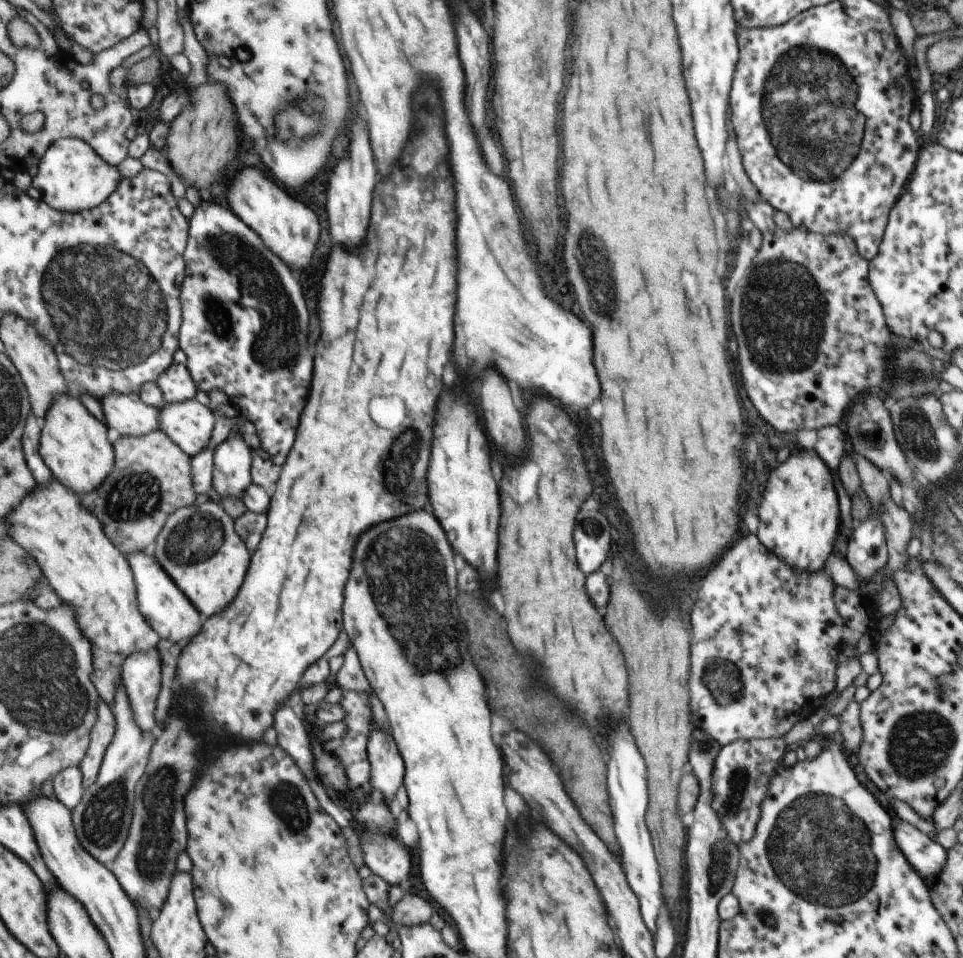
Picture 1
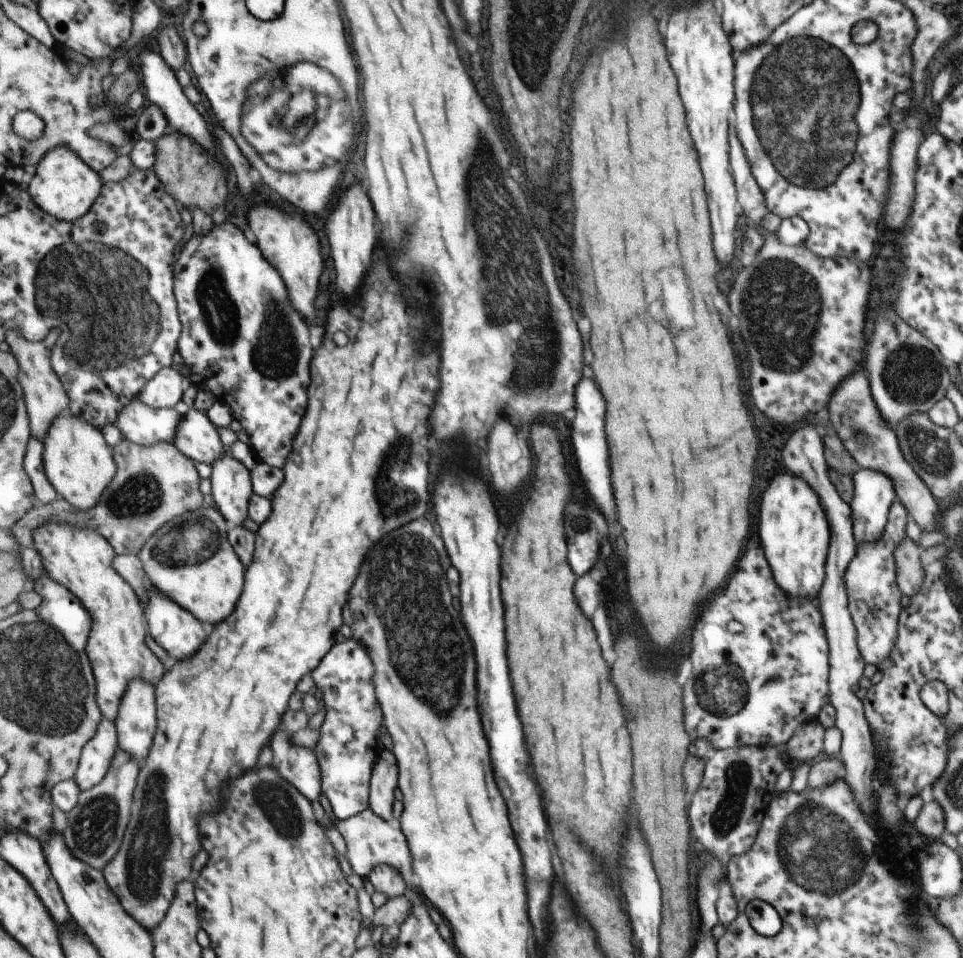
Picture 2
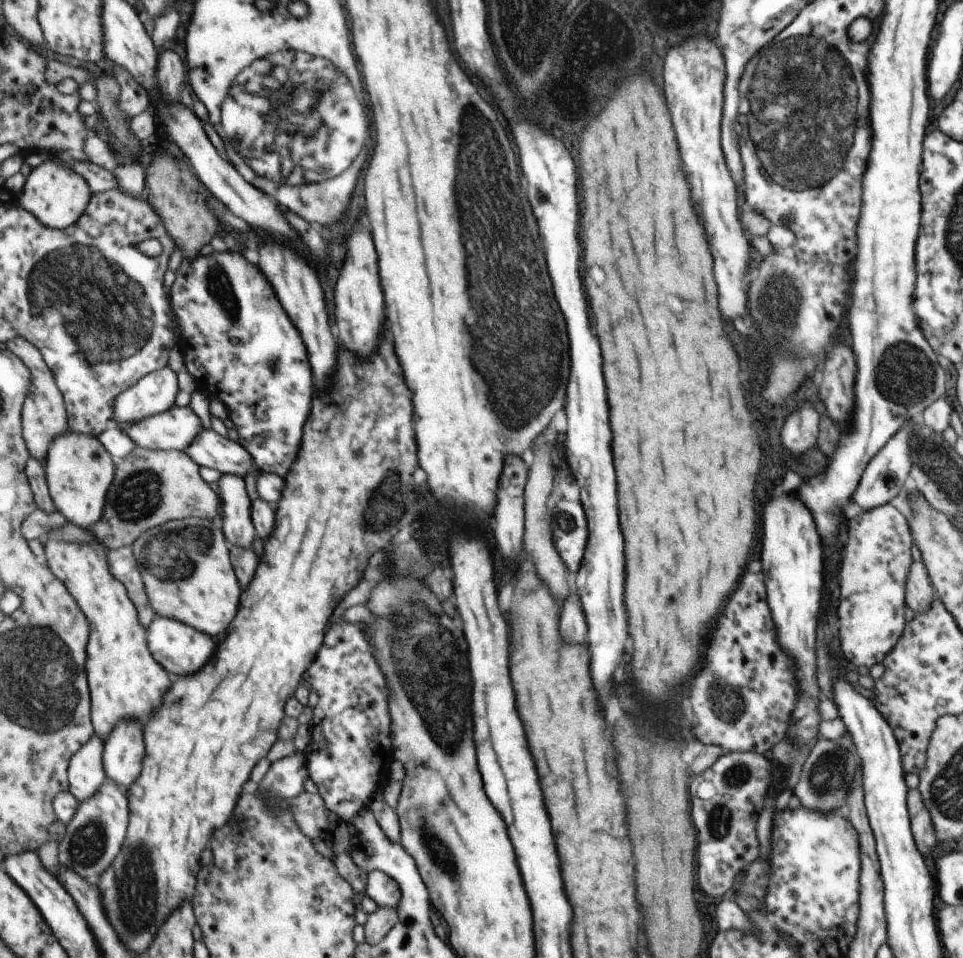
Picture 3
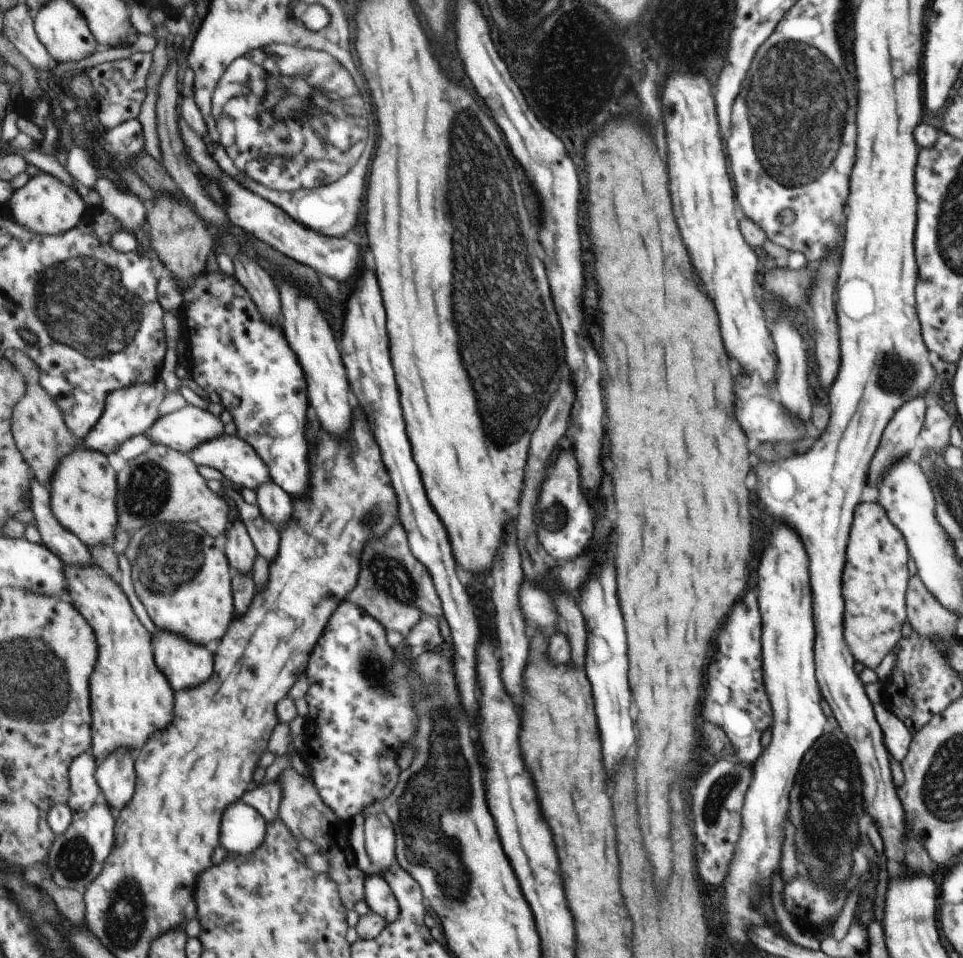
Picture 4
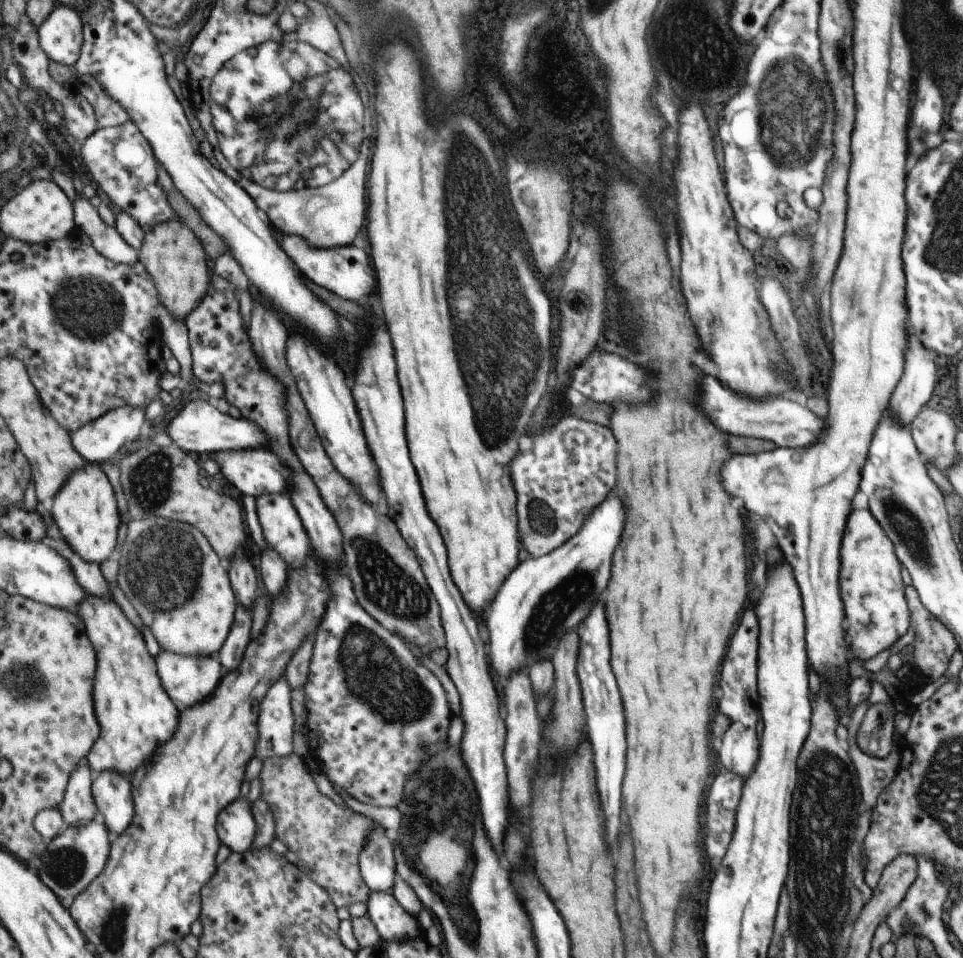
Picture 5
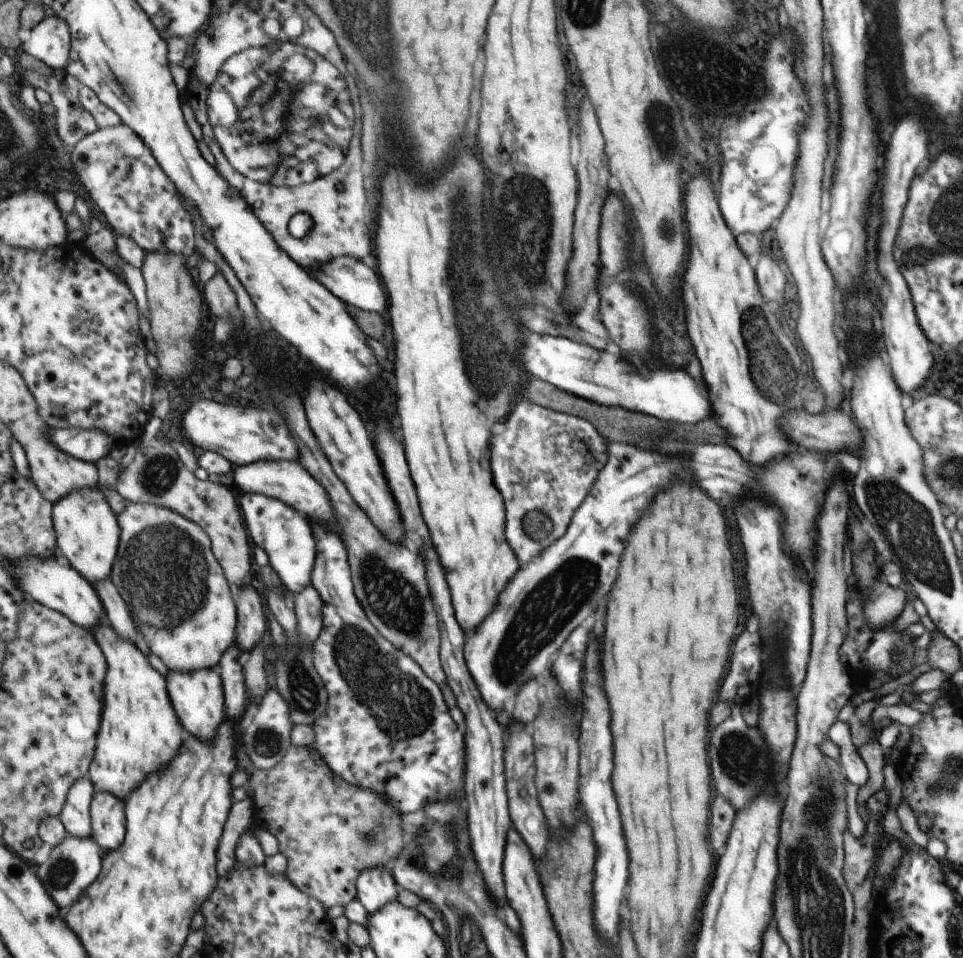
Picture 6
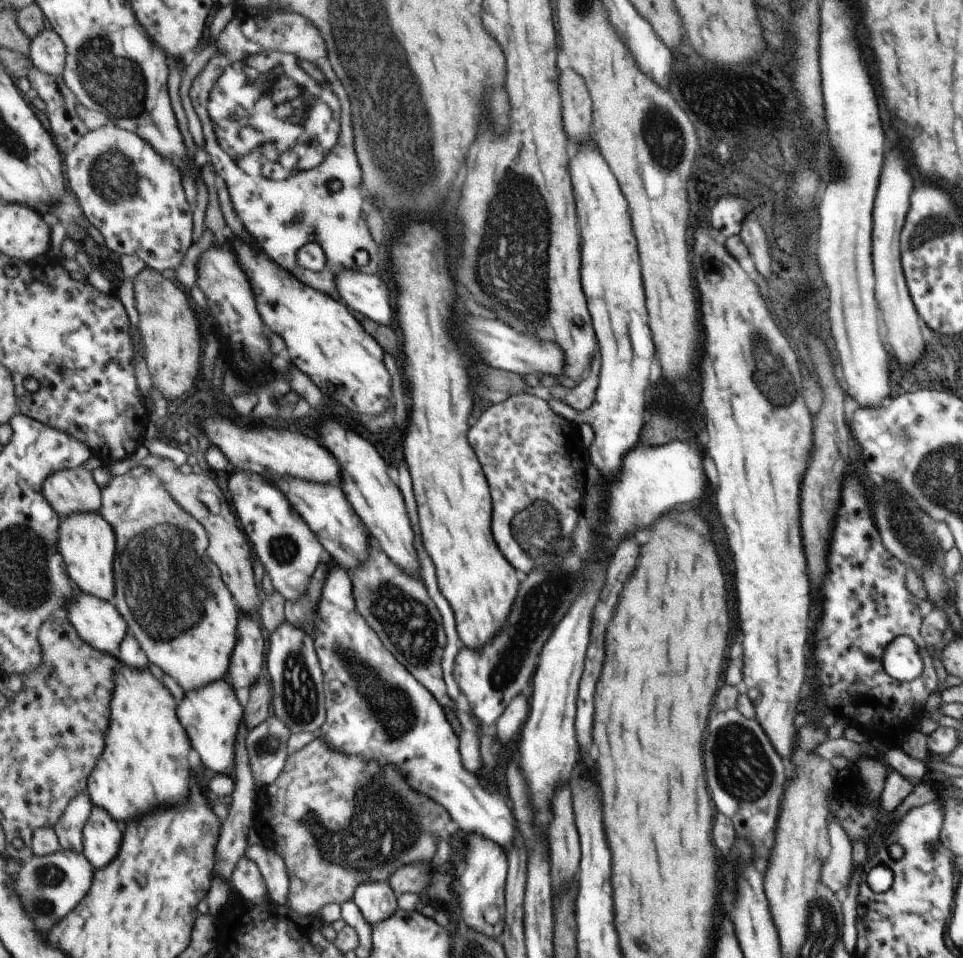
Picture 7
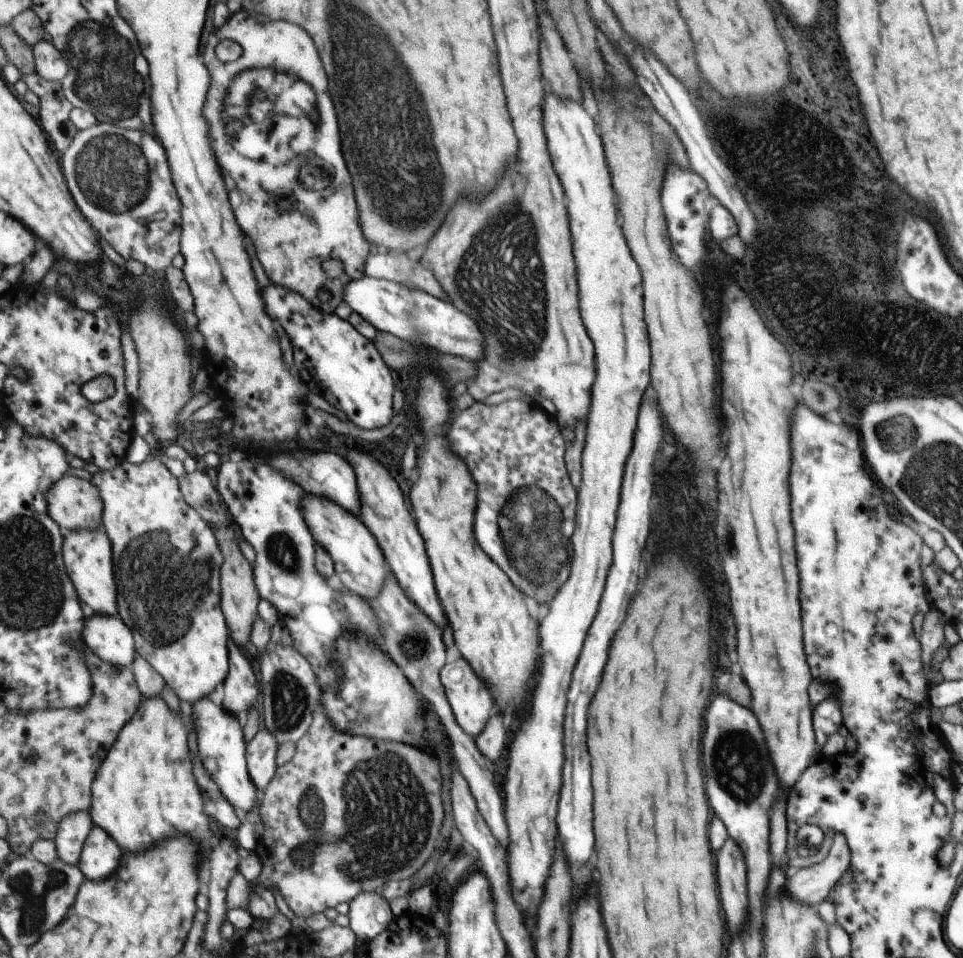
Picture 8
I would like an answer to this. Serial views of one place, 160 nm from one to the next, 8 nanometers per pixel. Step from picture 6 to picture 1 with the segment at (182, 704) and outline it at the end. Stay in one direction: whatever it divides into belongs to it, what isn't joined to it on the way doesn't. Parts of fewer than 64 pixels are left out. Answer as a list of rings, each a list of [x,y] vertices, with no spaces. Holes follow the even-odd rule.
[[[141,551],[127,556],[138,586],[141,612],[162,638],[173,644],[181,642],[187,636],[195,636],[203,628],[199,609],[191,602],[185,591],[177,586],[177,583],[171,578],[171,575],[165,570],[155,554],[150,551],[148,553],[150,555]]]

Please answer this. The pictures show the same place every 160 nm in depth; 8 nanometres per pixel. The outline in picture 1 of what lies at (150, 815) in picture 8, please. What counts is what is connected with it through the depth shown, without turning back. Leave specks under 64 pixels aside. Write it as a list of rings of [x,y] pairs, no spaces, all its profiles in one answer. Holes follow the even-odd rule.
[[[53,478],[46,485],[37,484],[36,489],[24,498],[24,502],[3,520],[8,522],[9,536],[21,547],[25,547],[40,563],[45,581],[55,589],[63,602],[67,602],[77,612],[77,622],[92,643],[92,679],[101,698],[113,706],[126,658],[131,657],[133,653],[155,648],[162,638],[141,612],[138,586],[128,557],[105,536],[101,520],[91,510],[83,507],[77,491],[71,490],[59,479]]]

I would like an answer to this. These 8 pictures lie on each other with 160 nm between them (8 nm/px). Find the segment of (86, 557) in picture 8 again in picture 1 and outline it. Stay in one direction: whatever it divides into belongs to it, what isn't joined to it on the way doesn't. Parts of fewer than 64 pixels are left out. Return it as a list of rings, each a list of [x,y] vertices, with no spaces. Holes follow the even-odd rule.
[[[69,392],[55,397],[42,420],[41,456],[59,479],[77,494],[87,494],[101,486],[115,466],[115,450],[108,438],[108,426]]]

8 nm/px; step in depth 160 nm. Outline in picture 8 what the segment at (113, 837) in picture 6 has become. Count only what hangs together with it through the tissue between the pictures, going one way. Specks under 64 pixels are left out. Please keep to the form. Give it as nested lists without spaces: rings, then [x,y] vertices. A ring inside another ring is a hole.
[[[95,824],[85,843],[79,865],[87,880],[102,881],[119,870],[121,856],[121,845],[103,827]]]

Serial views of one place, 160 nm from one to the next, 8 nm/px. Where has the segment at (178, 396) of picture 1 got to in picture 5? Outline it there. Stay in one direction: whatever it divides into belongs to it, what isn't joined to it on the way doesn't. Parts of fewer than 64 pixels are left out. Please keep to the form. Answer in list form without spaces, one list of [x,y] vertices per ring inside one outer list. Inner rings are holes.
[[[122,406],[77,429],[71,434],[72,441],[87,462],[102,463],[113,458],[125,444],[141,438],[141,426],[145,424],[145,420],[147,420],[147,414],[143,407]]]

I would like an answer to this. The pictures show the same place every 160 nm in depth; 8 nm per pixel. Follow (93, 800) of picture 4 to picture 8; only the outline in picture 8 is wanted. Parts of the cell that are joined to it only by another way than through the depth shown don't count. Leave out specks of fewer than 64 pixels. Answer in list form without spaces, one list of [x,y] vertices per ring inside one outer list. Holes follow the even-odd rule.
[[[91,810],[69,813],[58,826],[55,841],[59,859],[70,865],[79,864],[85,843],[94,826]]]

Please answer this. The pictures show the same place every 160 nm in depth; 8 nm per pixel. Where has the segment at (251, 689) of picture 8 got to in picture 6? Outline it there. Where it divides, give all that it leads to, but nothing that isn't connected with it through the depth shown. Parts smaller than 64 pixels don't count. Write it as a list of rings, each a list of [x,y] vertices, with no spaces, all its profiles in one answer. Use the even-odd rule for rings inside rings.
[[[248,583],[236,590],[236,605],[238,613],[241,614],[241,626],[239,626],[239,640],[237,642],[245,650],[253,650],[261,642],[261,638],[267,630],[263,600],[257,594],[257,590]]]

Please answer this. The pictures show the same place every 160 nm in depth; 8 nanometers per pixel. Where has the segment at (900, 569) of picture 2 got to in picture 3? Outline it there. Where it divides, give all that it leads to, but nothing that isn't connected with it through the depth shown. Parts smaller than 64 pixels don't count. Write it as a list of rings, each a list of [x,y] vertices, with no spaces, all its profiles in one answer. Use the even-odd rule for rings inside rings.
[[[913,561],[904,589],[905,604],[914,613],[929,608],[929,603],[935,594],[922,561]]]

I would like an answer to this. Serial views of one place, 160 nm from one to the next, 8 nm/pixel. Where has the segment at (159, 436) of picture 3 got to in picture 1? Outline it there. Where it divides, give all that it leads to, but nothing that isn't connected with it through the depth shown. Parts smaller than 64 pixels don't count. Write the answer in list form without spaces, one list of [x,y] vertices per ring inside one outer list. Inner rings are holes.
[[[111,393],[100,398],[106,425],[123,436],[140,437],[160,429],[160,410],[145,404],[139,393]]]

